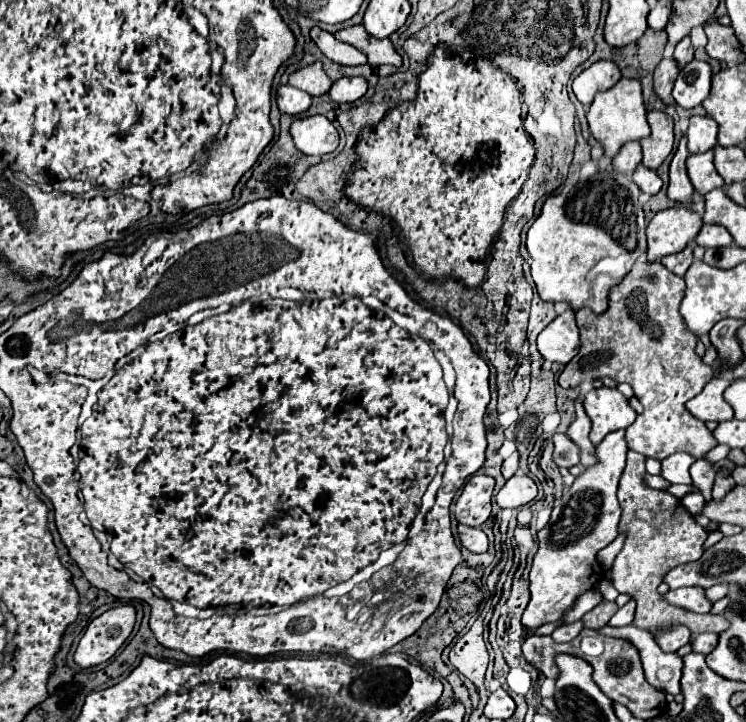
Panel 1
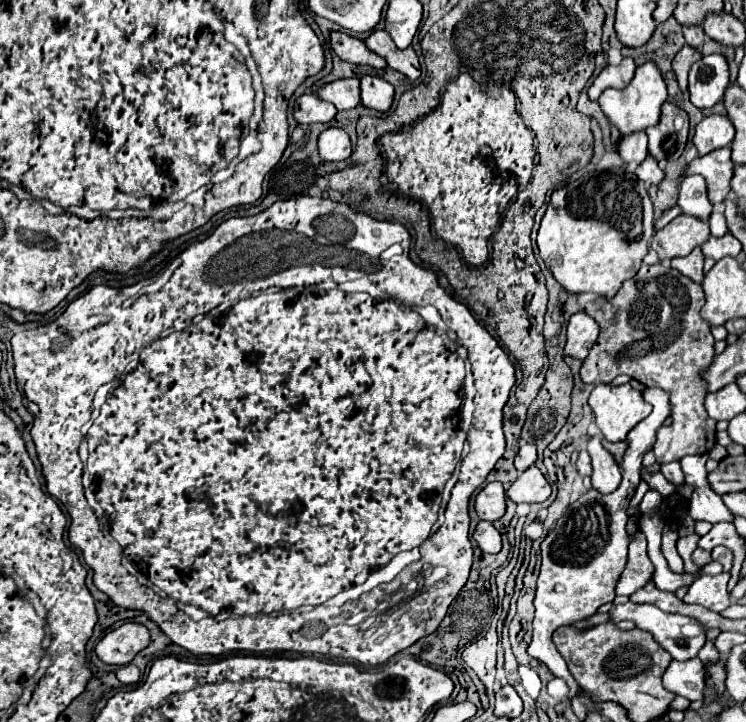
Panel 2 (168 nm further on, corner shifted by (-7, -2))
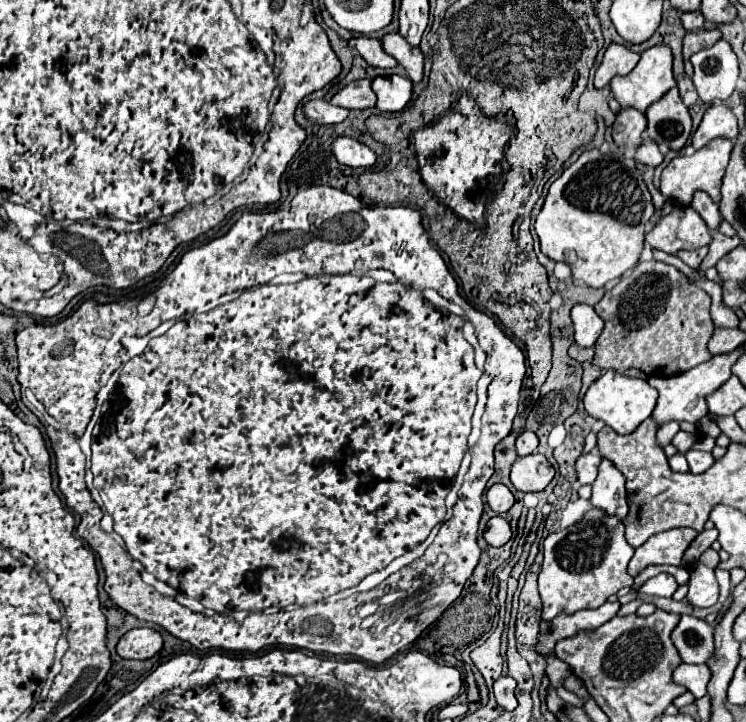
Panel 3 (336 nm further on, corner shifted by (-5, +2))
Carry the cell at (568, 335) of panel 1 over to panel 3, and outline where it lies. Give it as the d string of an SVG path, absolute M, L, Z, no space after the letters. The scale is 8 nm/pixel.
M574 305L572 307L572 325L574 325L574 341L578 347L592 347L598 335L602 333L604 321L596 315L590 305Z

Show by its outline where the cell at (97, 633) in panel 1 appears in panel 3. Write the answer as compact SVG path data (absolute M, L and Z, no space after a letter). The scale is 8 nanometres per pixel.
M130 629L120 637L116 653L122 659L148 659L162 649L162 637L154 629Z

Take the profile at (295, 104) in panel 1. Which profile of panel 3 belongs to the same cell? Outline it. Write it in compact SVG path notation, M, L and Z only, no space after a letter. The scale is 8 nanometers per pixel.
M318 99L318 101L308 101L304 103L304 115L306 119L310 119L312 123L318 125L332 125L332 123L340 123L348 117L348 111L342 107L334 107L332 103Z

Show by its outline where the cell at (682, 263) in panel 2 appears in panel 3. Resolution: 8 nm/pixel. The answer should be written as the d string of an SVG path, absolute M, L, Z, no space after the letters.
M700 247L700 249L694 249L694 251L678 251L676 255L678 255L688 267L698 269L700 263L702 263L702 259L706 257L706 253L708 253L708 247Z

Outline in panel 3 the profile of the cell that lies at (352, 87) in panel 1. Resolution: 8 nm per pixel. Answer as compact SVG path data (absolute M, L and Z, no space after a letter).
M390 75L376 77L372 81L372 91L376 93L376 107L386 113L396 113L406 107L412 95L412 81L408 77Z

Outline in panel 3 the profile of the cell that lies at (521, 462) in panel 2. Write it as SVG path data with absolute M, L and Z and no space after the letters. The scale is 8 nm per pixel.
M524 431L518 439L516 439L516 451L520 457L534 453L538 447L538 437L532 431Z

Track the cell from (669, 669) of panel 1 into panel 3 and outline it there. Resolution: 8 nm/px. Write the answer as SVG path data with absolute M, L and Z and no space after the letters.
M680 663L674 669L672 675L674 683L686 687L694 697L704 697L706 695L706 683L710 681L710 669L706 665L686 665Z

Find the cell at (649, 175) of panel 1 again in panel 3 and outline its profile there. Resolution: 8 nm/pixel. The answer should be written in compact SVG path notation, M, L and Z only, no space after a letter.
M644 137L642 147L636 149L636 161L640 161L646 167L658 167L662 163L662 153L658 151L658 145L652 139Z

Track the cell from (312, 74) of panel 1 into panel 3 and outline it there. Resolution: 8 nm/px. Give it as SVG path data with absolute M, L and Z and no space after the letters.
M358 79L340 89L330 103L344 109L368 109L374 107L376 95L370 89L370 79Z

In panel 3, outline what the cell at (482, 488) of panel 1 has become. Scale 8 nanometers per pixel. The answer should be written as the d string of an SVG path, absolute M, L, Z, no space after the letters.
M496 483L496 485L492 485L492 487L486 491L486 501L488 501L488 505L490 505L492 511L496 511L496 513L506 513L506 511L514 505L516 499L514 499L512 491L510 491L506 485Z

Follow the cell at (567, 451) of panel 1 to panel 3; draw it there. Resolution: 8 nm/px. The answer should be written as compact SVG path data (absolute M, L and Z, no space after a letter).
M586 453L586 455L578 457L576 471L578 471L578 481L582 485L594 483L596 473L598 473L598 463L600 463L600 455L598 453Z

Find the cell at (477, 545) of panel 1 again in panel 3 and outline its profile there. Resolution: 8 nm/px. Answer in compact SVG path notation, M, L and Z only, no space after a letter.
M492 517L488 523L486 523L486 531L484 531L484 539L488 545L492 547L502 547L508 543L512 531L510 531L510 525L504 517Z

